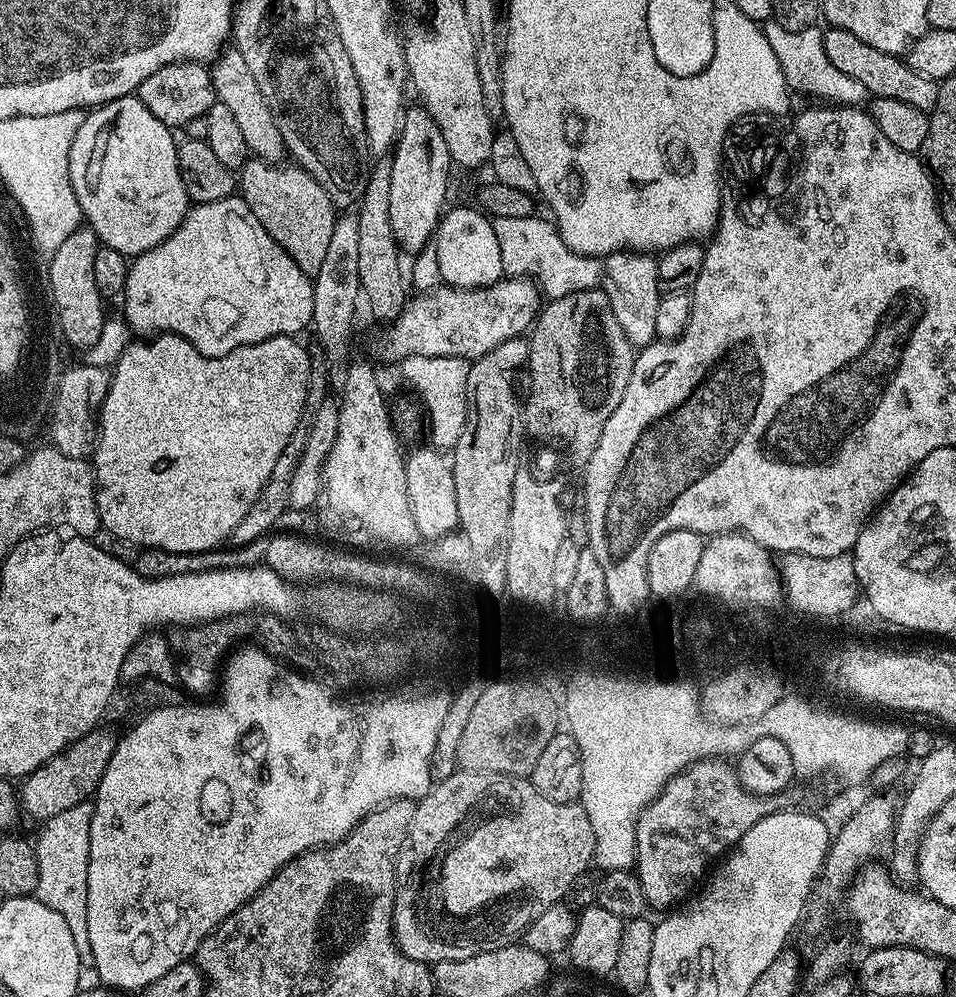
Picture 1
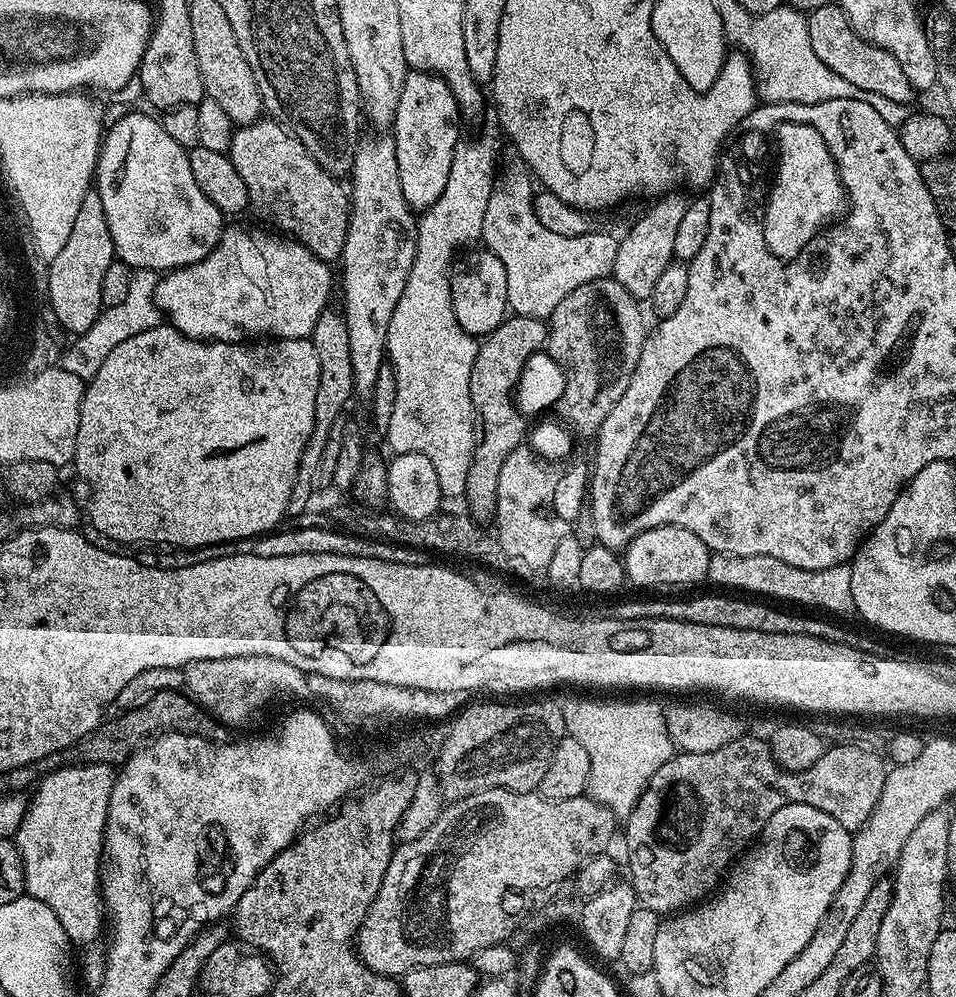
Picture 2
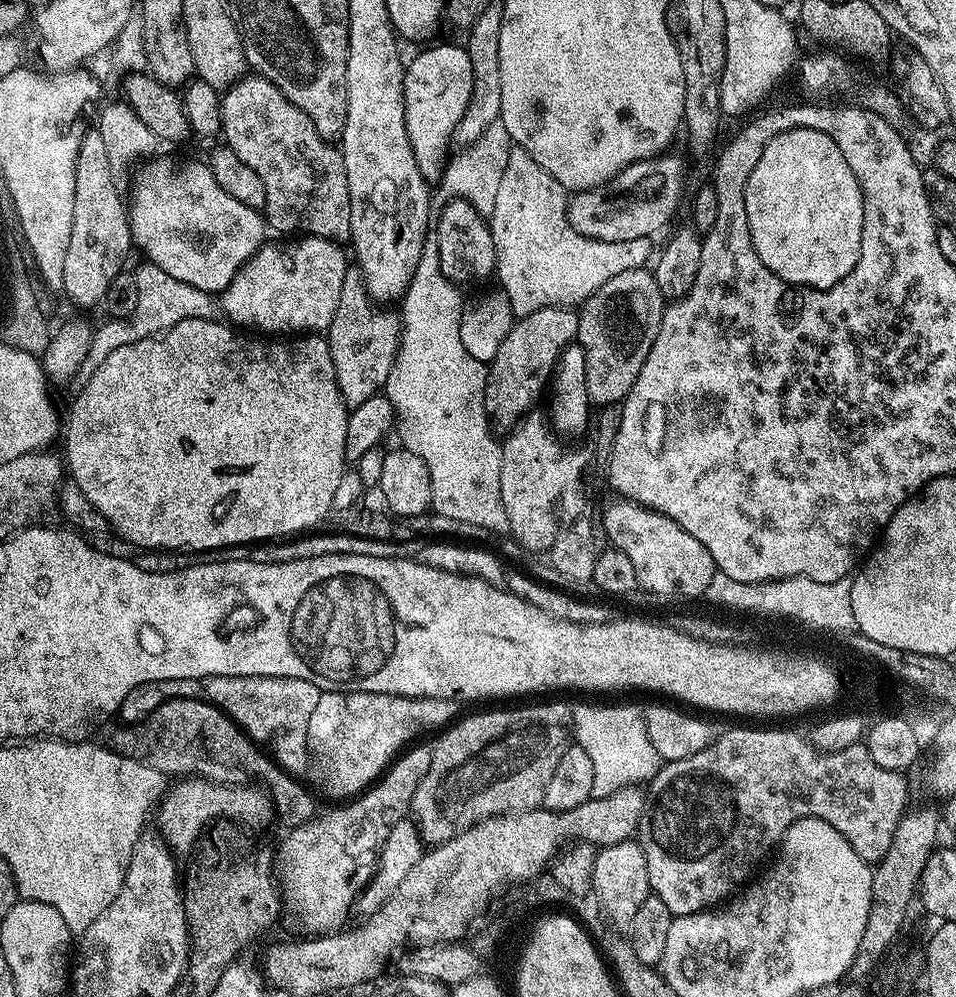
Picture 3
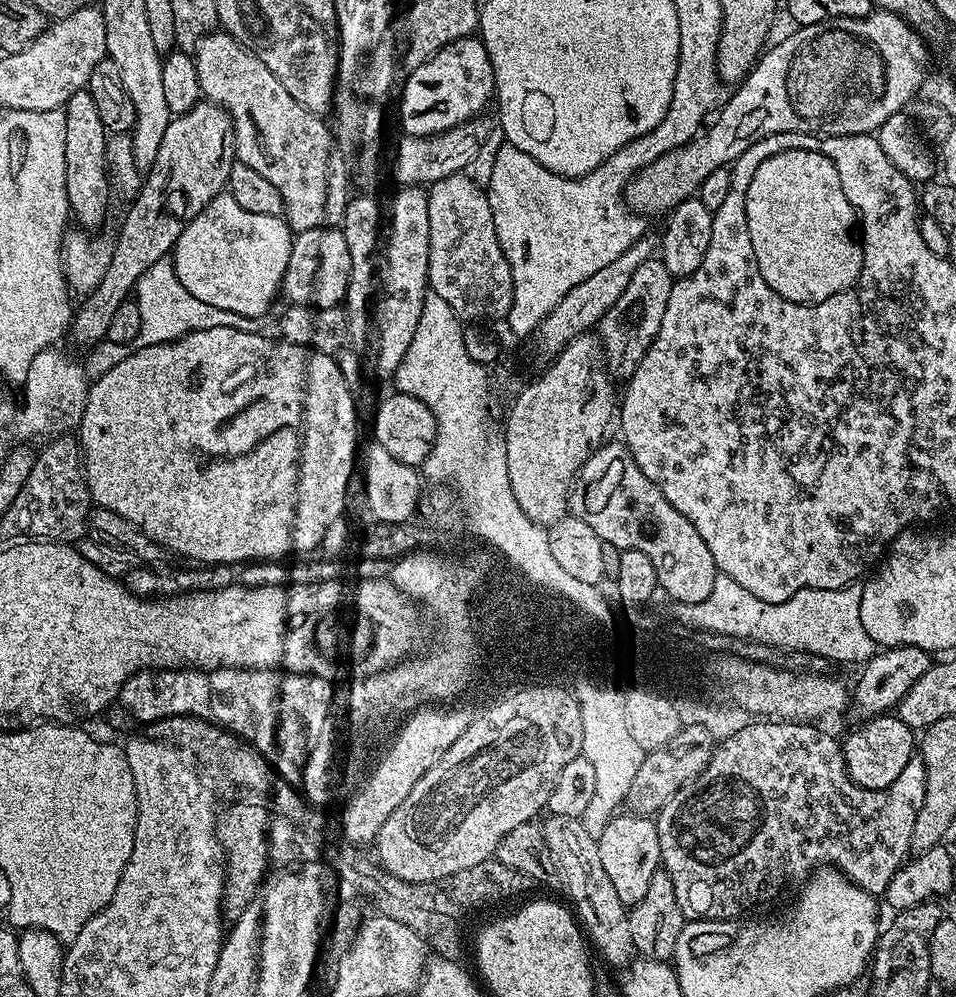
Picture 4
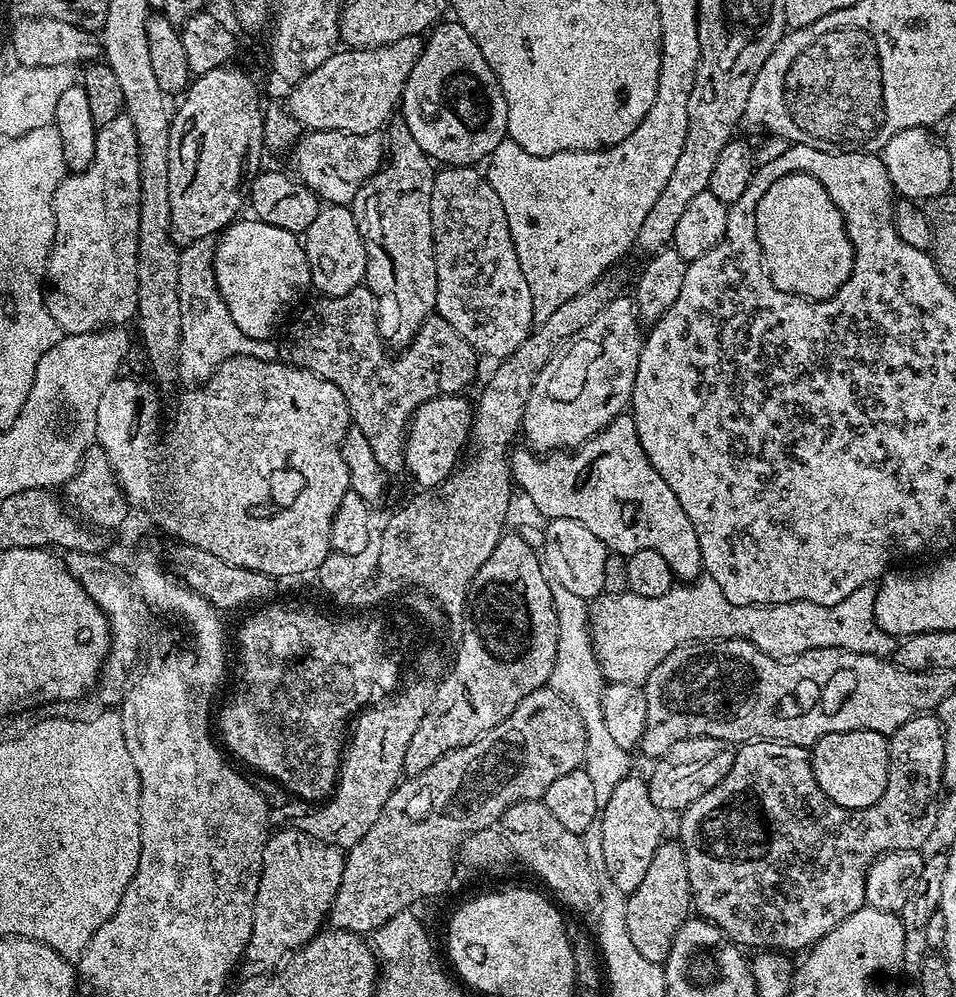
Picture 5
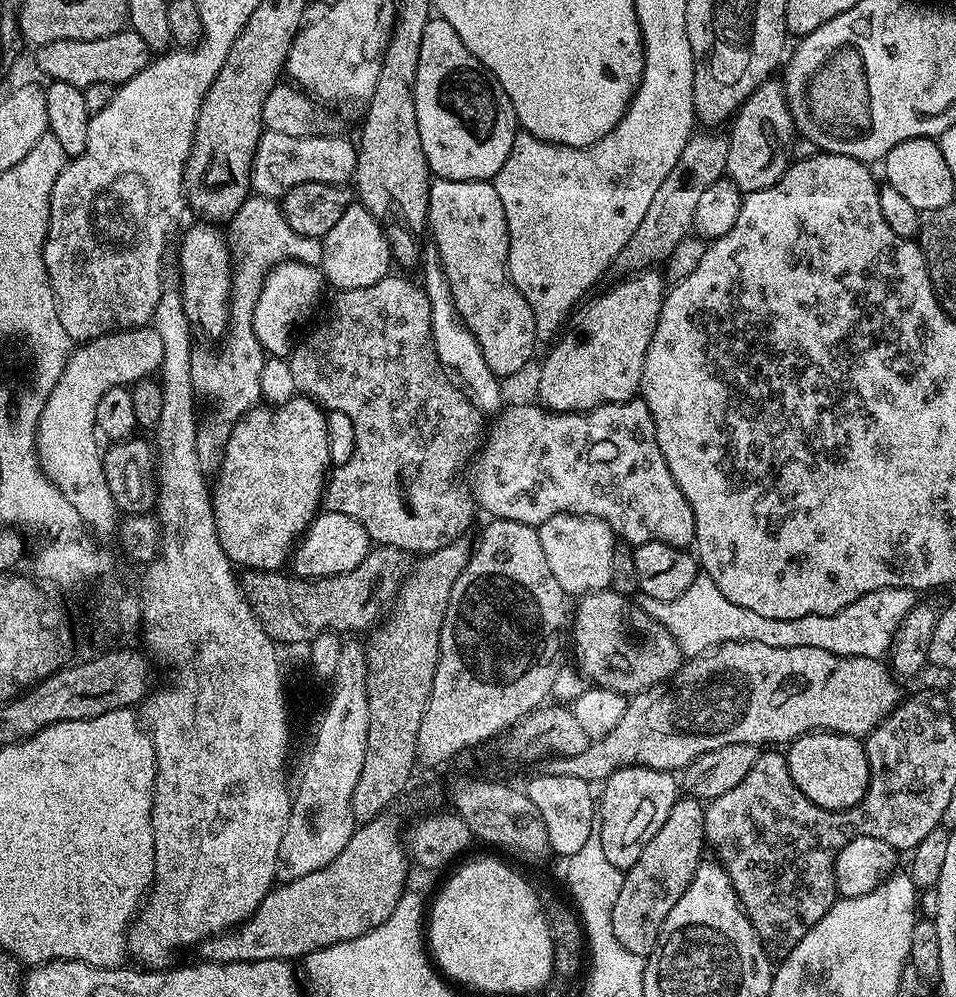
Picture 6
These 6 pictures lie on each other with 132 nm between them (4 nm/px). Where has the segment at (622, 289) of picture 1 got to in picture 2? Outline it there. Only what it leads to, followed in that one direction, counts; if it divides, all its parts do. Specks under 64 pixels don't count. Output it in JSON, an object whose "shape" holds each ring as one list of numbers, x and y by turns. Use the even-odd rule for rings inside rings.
{"shape":[[677,190,661,195,655,202,649,203,652,205,633,222,632,229,619,237,618,258,614,260,612,276,619,284,626,286,626,290,630,290,636,300,647,301,662,270,673,263,674,237,690,203,689,197,684,197,684,194]]}

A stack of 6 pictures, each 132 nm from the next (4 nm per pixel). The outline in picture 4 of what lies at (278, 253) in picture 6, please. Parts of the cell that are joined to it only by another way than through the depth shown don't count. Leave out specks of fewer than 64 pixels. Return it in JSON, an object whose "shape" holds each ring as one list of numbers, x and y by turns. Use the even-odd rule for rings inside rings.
{"shape":[[168,258,154,262,154,266,150,266,150,270,142,274,142,278,138,278,134,299,138,306,138,314,142,314,142,330,138,330,136,348,168,344,172,340,181,340,187,332,210,330,214,326,241,328,243,332,263,333,265,331,263,319,230,314,230,310,218,310,218,306,198,302,198,298,194,298,194,294,190,294,190,290,182,286,182,282,178,280,176,267]]}

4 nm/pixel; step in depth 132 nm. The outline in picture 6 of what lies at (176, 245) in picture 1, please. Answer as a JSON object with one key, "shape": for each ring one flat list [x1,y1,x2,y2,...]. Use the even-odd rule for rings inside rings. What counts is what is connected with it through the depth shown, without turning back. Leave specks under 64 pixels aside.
{"shape":[[359,202,349,204,346,214,338,218,338,222,322,237,322,258,319,267,325,281,333,284,333,289,361,288,362,286,374,286,383,276,389,275,393,267,392,248,388,245,388,236,384,233,384,225,365,205]]}

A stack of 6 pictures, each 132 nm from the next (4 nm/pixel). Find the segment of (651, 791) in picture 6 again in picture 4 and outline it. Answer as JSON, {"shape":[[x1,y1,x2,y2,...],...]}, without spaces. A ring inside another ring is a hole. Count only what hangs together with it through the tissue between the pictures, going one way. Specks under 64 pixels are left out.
{"shape":[[617,814,602,830,597,839,599,857,606,868,607,877,613,882,619,898,627,906,642,902,646,889,650,887,650,878,661,871,660,847,658,846,658,830,655,823,647,816,635,814]]}

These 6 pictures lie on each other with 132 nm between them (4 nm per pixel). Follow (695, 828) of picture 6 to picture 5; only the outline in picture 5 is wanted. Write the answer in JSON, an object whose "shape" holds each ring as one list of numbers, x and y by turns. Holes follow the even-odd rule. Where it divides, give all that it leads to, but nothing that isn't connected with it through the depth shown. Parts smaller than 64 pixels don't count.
{"shape":[[665,839,654,850,654,858,638,890,626,896,626,931,630,933,630,942,642,958,663,965,670,954,670,946,674,942,674,934,689,919,692,908,692,891,690,890,690,874,686,874,686,862,682,846,675,839]]}

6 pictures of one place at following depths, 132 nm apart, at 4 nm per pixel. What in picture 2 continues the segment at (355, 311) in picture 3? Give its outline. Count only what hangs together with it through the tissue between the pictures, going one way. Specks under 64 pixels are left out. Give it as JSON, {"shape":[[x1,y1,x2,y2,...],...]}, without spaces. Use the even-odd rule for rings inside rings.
{"shape":[[329,306,325,308,324,313,318,318,318,322,314,326,310,337,314,350,318,353,319,362,319,380,317,397,314,398,314,430,311,431,310,438,306,442,306,450,302,450,302,458,300,459,300,469,296,475,294,482,294,490,290,494,290,502,288,503,289,513,307,513,310,506,308,503,312,500,312,491,316,488,316,480,320,476,320,467,322,466,322,454,326,450,326,442,329,440,330,430,337,425,339,418,343,415,342,410,345,408,350,396,355,393,353,386,353,366,350,365,350,338,346,332,346,322,343,315,339,311,334,310,335,307]]}

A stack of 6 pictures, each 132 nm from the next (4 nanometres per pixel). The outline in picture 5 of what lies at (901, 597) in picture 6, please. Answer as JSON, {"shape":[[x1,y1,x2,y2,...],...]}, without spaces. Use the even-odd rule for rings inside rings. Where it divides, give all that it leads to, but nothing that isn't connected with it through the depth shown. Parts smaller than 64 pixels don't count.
{"shape":[[706,574,691,582,677,583,662,598,642,598,638,594,626,591,621,596,599,595,591,601,588,610,588,627,592,634,592,648,596,651,596,660,604,672,605,681,613,684,643,685,644,681,674,650,682,644,711,642,713,640,748,640,758,650,777,658,800,656,803,652,819,648,841,648,854,650,858,654,891,657,895,653,897,641,882,626,878,626,875,614,876,588,872,584,858,586,850,598,842,598,834,606,822,606,814,602,786,602,785,604,751,604,750,606,734,606,718,590,718,582]]}

